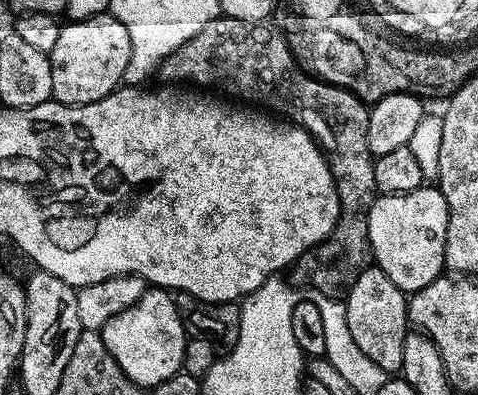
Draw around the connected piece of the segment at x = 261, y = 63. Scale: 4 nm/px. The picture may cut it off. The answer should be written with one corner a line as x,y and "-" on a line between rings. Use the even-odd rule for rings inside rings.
219,16
207,23
207,27
203,27
203,31
195,35
195,39
189,39
183,47
169,55
161,63
159,73
160,76
165,76
169,80
166,82
169,83
188,83
193,87
214,85
218,94
241,103
252,103
270,114
280,115
312,135
314,141
320,145
325,160
329,162
333,182
337,185
337,194
341,200
341,219
326,241
320,241
315,248
309,249
298,261
293,262
291,281
294,286
306,285
306,290
344,299
349,296
355,279
359,279
359,275
363,275
365,268
373,261
373,248
369,238
369,212
379,194
375,187
375,158
367,147
369,109
366,102
361,101
354,93
348,93
338,85
328,85
320,77
306,73
298,65
284,36
276,28
268,29
267,26
265,23

